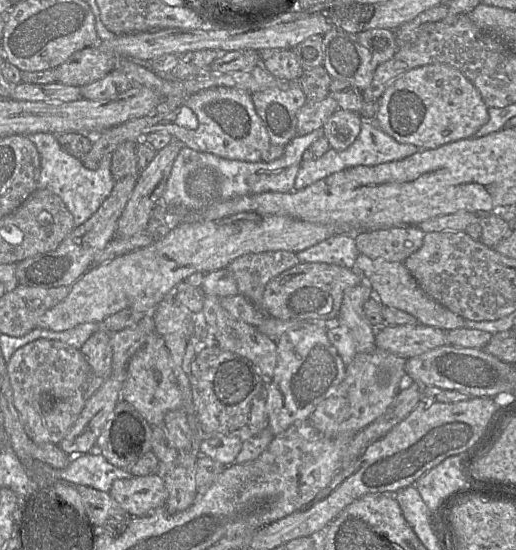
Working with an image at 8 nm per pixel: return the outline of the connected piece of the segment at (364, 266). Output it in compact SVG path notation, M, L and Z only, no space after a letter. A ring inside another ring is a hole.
M360 253L353 269L362 274L363 279L369 282L375 297L383 306L407 312L417 318L419 323L444 331L464 327L465 319L429 297L420 288L403 262L390 262L382 258L372 259Z

